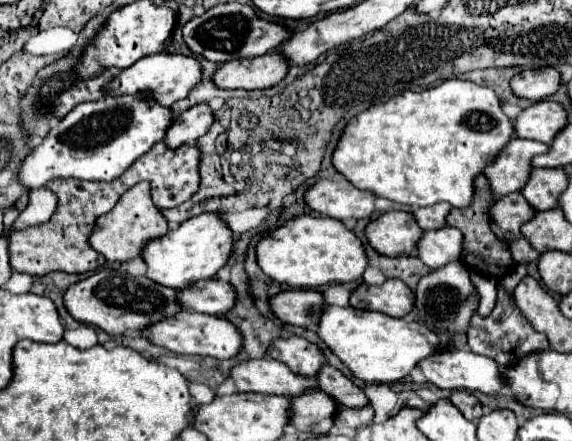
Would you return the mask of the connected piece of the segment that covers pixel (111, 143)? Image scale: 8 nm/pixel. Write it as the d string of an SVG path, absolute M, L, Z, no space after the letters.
M121 95L117 97L103 97L97 101L89 101L89 103L79 103L79 107L75 107L67 117L63 117L57 125L51 127L49 135L33 149L33 153L23 161L21 171L19 171L19 181L23 187L27 189L39 189L45 183L53 181L53 179L85 179L85 181L115 181L119 175L123 175L127 171L127 167L131 167L131 163L135 163L141 155L145 155L157 141L161 141L169 129L169 125L173 123L173 115L171 115L171 107L163 107L159 105L153 95Z

